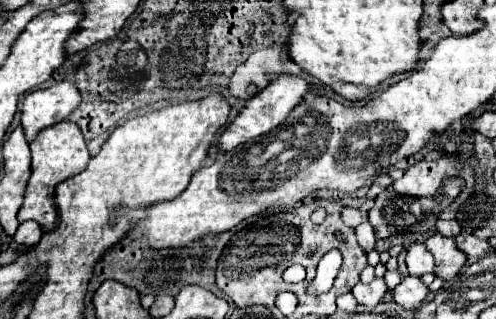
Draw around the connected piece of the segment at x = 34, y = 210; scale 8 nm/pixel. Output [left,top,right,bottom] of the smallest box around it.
[18,121,90,231]

